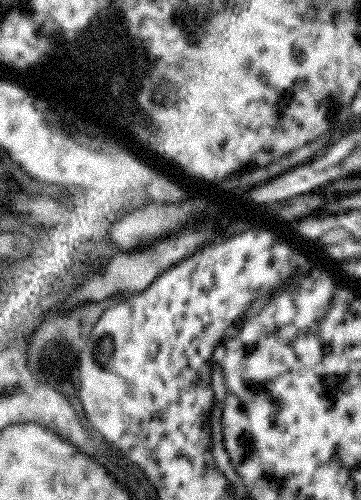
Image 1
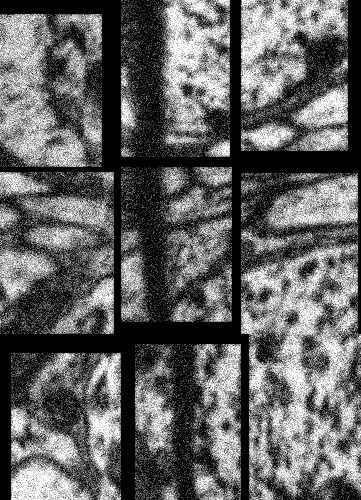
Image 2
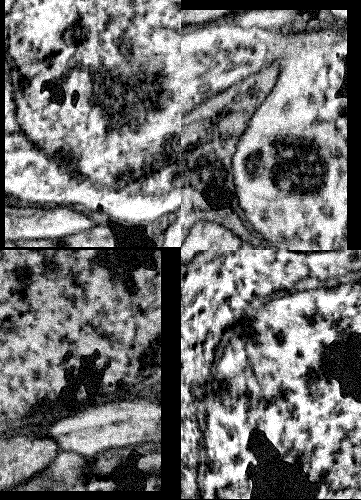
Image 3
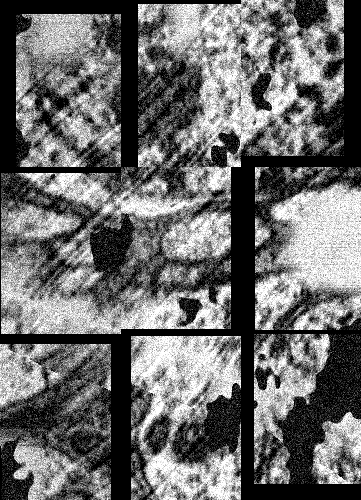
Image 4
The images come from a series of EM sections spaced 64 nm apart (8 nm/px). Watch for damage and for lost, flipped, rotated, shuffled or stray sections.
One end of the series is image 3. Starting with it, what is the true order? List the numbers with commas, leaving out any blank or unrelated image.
3, 4, 2, 1

